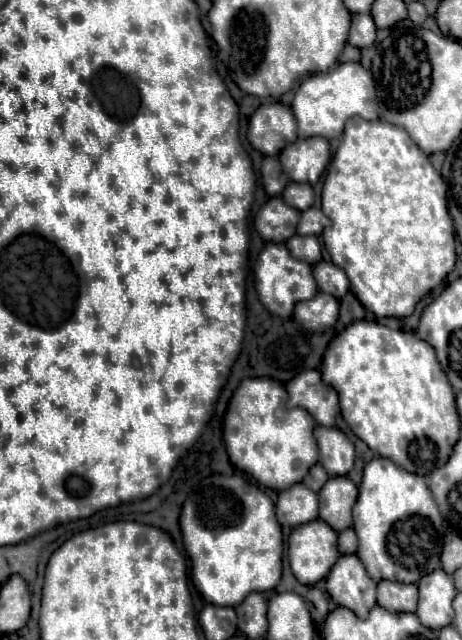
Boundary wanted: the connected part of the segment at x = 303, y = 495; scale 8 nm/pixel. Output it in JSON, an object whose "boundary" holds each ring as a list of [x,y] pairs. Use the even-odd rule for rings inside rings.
{"boundary":[[[295,484],[279,492],[277,500],[277,520],[283,526],[307,524],[317,518],[317,494],[305,484]]]}

